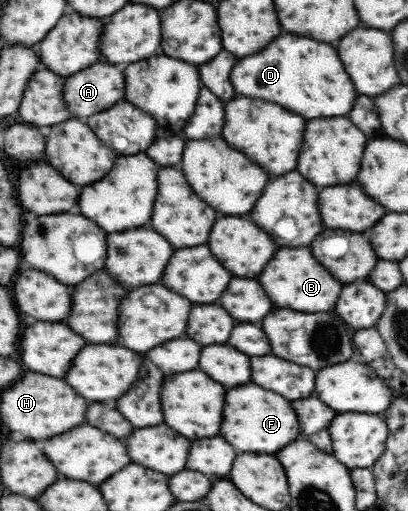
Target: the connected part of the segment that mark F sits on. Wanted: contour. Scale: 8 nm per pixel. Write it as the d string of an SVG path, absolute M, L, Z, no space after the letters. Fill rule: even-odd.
M248 383L242 387L234 387L226 393L224 421L220 427L220 435L228 443L232 443L236 451L276 453L278 449L288 445L292 439L300 437L300 429L298 429L298 421L288 399Z

